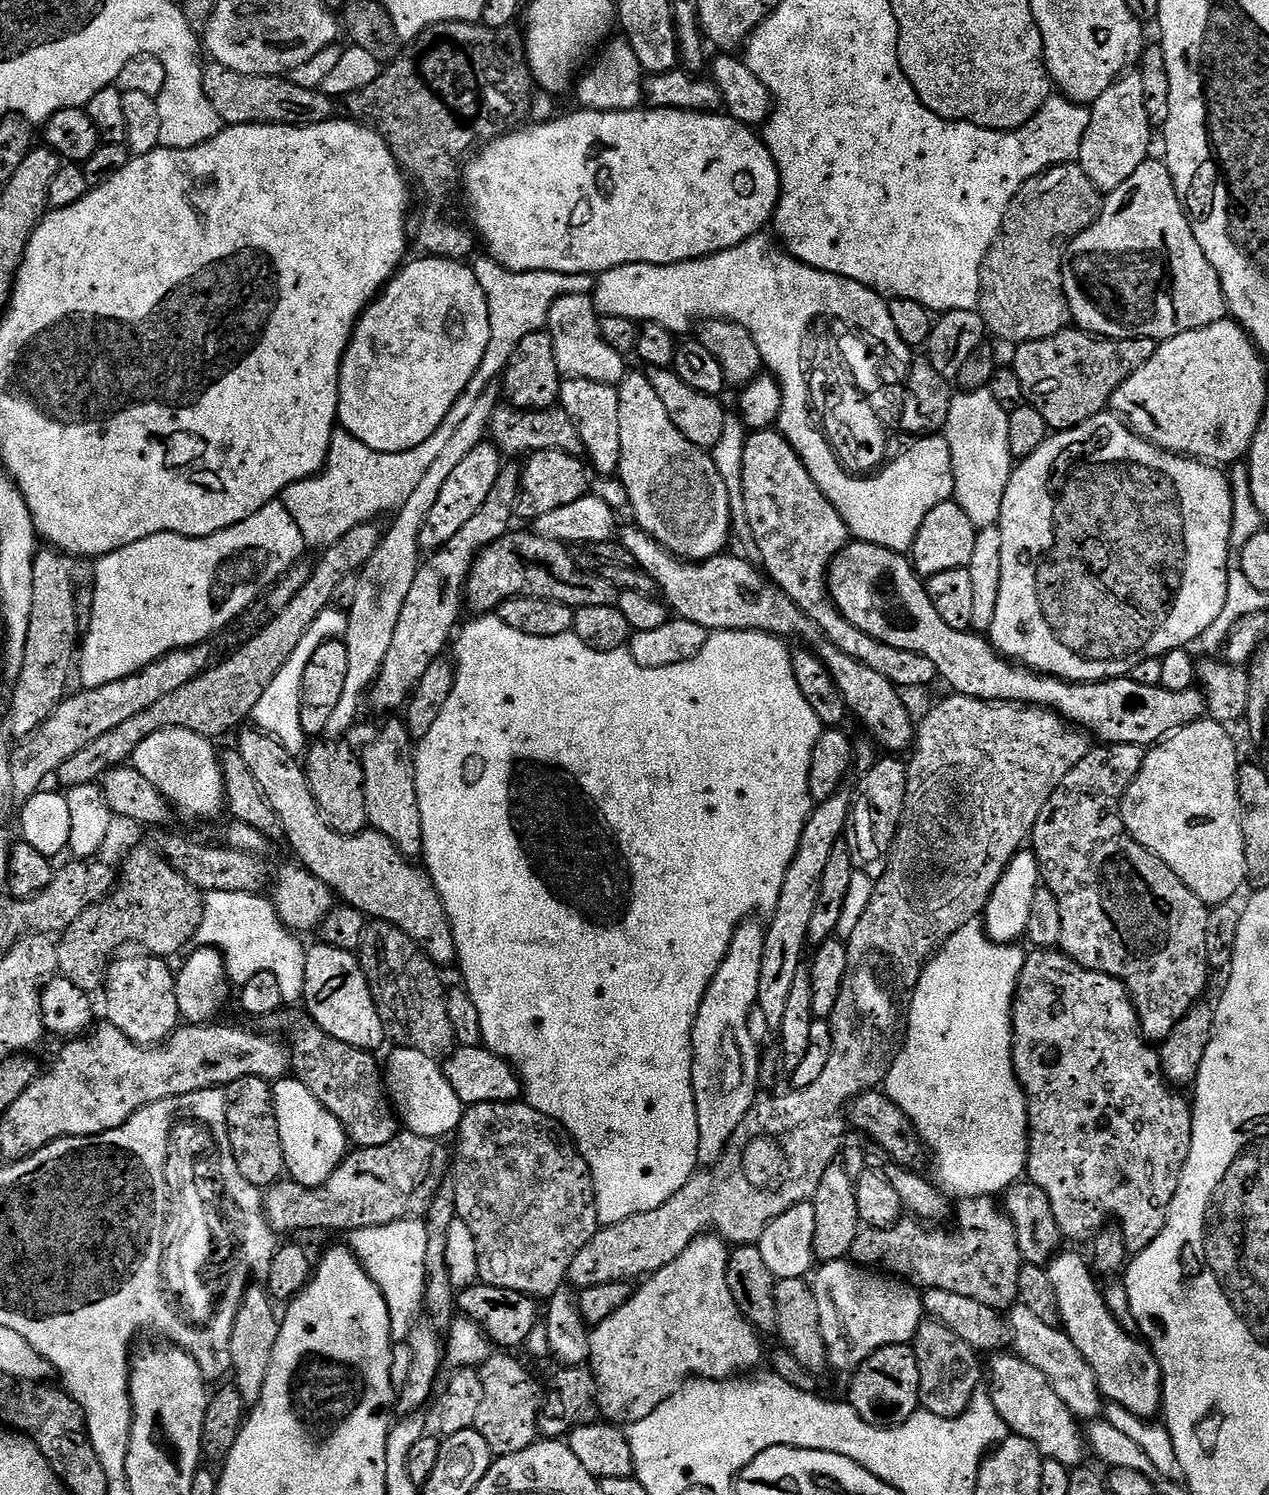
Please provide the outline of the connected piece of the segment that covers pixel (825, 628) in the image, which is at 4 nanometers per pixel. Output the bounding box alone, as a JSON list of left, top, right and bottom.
[742,430,937,690]

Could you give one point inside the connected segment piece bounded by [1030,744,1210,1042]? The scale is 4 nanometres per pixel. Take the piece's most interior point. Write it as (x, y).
(1124, 912)

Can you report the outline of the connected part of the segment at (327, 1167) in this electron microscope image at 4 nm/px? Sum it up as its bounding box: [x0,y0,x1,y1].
[272,1078,350,1188]

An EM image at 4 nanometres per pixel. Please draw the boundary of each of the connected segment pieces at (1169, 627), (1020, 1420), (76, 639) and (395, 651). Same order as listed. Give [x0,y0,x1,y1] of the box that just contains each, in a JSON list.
[[990,410,1232,684],[988,1352,1086,1470],[7,546,82,741],[370,461,522,714]]

